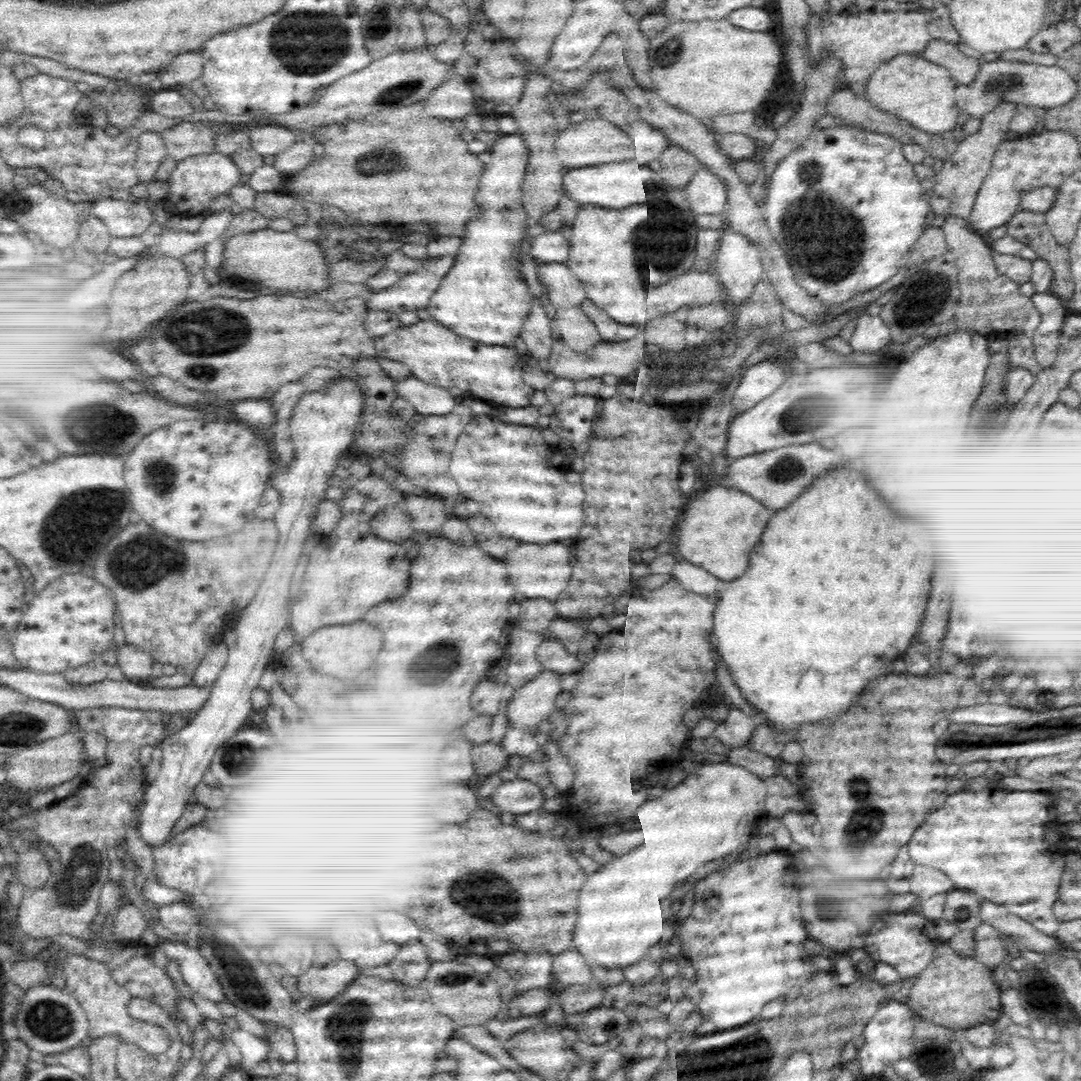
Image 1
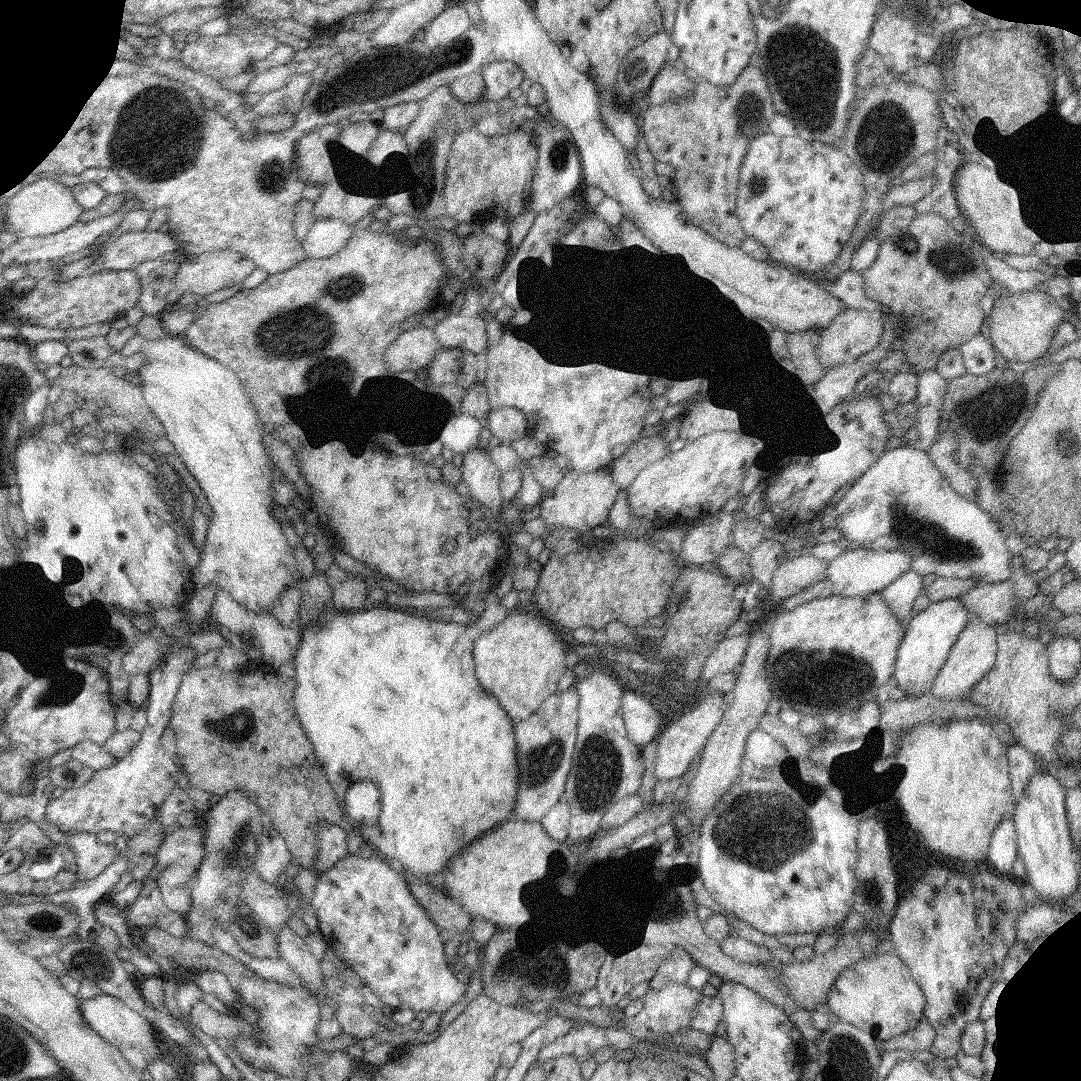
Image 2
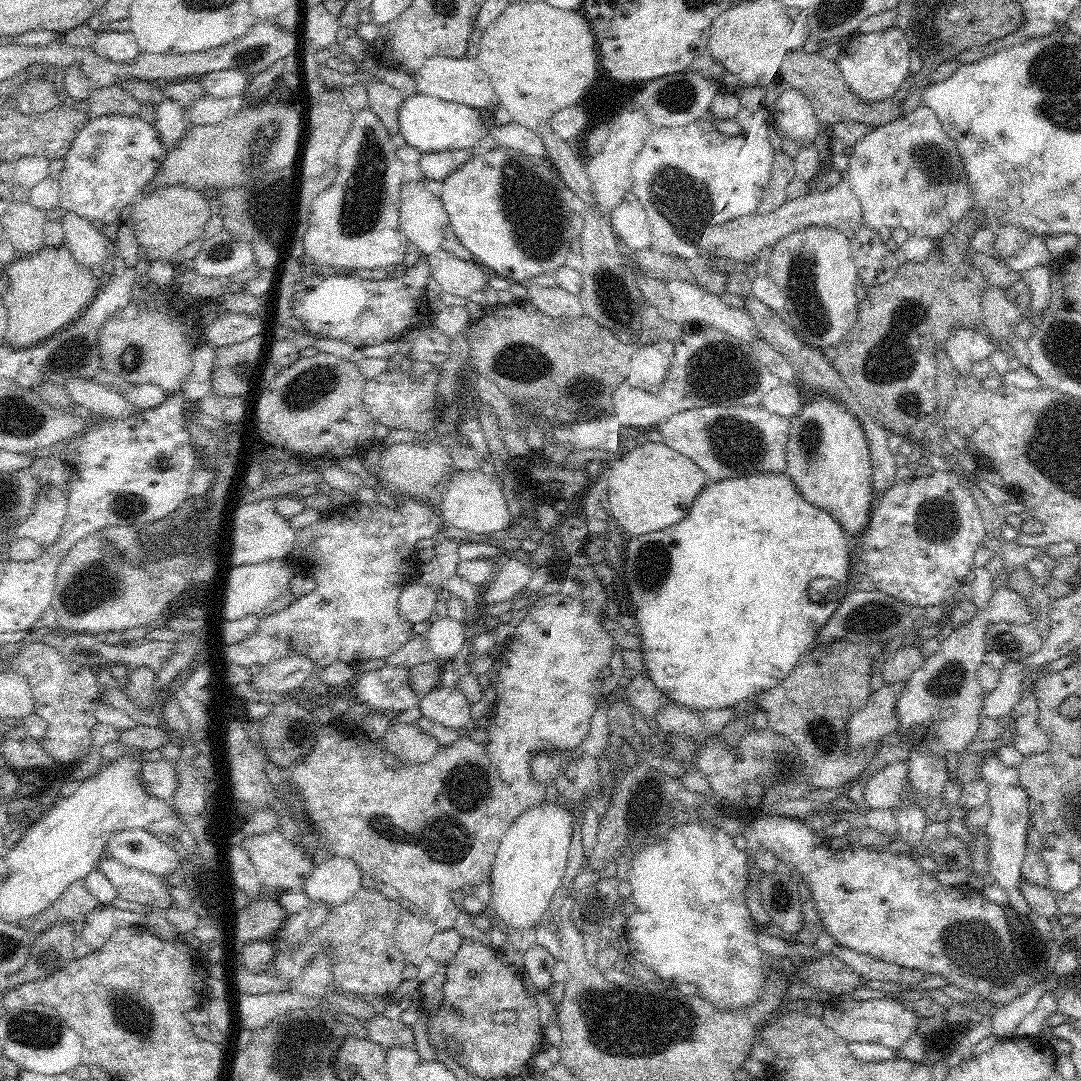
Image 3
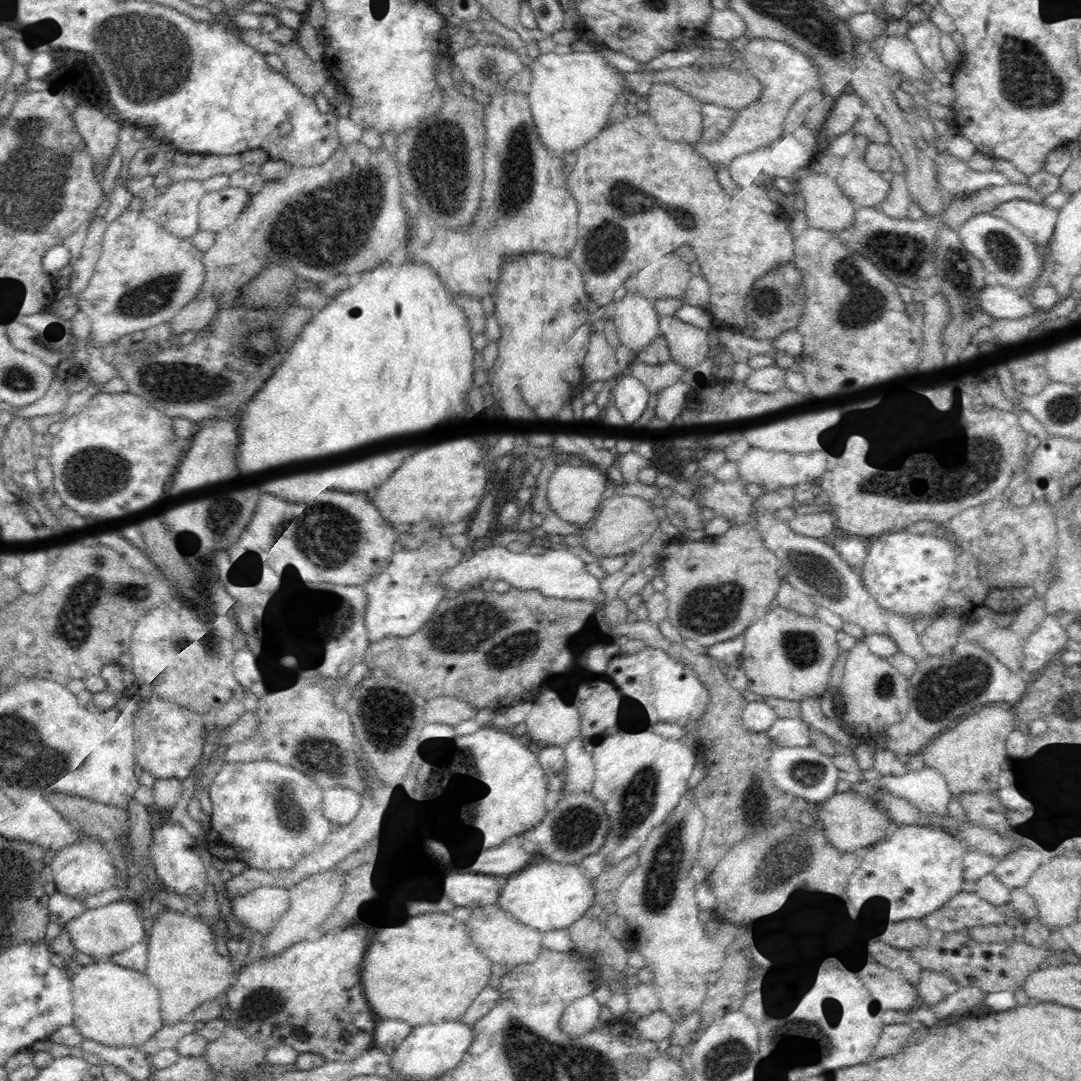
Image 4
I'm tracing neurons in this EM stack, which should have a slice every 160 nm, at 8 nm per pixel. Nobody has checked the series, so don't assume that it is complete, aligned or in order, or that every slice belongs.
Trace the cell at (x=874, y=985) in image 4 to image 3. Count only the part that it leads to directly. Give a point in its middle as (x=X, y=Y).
(x=120, y=48)

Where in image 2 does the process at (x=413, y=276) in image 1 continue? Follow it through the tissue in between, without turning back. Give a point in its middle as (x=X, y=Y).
(x=921, y=435)

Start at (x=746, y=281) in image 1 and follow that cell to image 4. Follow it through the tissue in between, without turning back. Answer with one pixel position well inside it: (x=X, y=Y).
(x=339, y=805)

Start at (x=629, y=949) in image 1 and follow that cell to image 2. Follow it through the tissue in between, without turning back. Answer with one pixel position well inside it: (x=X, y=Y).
(x=194, y=395)

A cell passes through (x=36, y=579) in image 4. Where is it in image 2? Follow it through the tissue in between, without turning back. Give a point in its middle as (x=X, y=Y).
(x=553, y=1028)

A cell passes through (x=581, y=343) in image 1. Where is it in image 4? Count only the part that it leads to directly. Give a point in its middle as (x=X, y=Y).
(x=553, y=721)

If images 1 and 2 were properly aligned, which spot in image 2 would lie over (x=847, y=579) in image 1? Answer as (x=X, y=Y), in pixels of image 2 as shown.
(x=446, y=792)

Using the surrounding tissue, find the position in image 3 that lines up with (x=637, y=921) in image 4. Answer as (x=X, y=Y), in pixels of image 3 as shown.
(x=334, y=105)

